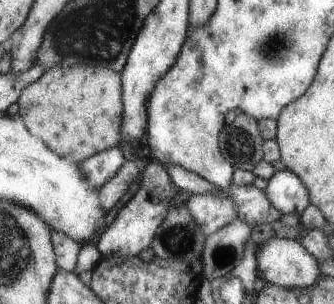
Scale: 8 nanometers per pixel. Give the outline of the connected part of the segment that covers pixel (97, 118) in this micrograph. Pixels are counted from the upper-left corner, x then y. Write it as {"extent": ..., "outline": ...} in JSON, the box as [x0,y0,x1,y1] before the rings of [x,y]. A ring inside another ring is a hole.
{"extent":[17,64,123,164],"outline":[[[89,64],[54,67],[24,87],[18,97],[17,113],[35,137],[47,143],[58,155],[71,158],[80,164],[85,161],[85,158],[95,155],[101,150],[118,146],[122,139],[120,110],[123,109],[123,104],[120,100],[120,81],[120,74],[107,67],[90,66]]]}

